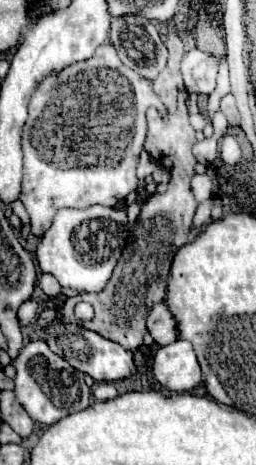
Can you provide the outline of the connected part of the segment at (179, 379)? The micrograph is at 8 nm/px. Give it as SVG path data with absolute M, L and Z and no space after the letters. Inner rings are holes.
M175 340L173 344L161 346L153 360L153 374L159 380L159 384L171 392L189 392L201 382L201 368L197 362L197 356L193 352L191 342L187 340Z

